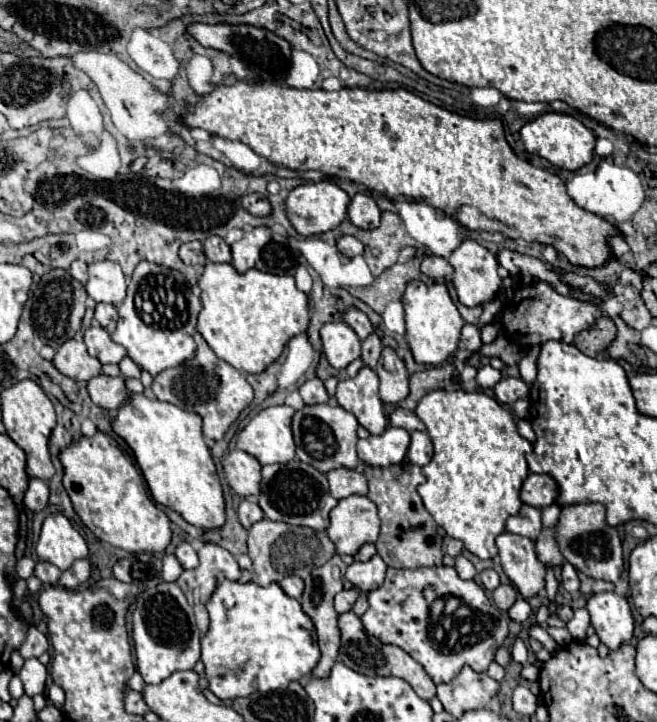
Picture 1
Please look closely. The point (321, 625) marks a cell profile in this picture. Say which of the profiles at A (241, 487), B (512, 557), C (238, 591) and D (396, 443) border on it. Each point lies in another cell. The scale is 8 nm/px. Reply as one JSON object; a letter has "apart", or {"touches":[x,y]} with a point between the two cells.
{"A":"apart","B":"apart","C":{"touches":[314,634]},"D":"apart"}

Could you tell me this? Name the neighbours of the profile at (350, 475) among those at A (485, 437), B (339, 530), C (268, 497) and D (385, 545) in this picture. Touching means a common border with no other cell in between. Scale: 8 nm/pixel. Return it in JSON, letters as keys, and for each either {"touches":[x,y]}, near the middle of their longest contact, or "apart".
{"A":"apart","B":{"touches":[351,495]},"C":{"touches":[329,488]},"D":{"touches":[366,481]}}

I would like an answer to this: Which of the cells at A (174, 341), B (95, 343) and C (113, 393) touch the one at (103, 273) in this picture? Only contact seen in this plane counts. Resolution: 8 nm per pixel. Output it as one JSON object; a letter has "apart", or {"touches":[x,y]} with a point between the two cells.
{"A":{"touches":[122,300]},"B":"apart","C":"apart"}

